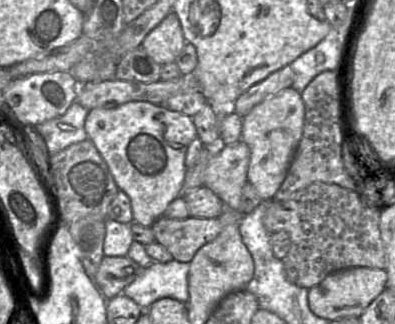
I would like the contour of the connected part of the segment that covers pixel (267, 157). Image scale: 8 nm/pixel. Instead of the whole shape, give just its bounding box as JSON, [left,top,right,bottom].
[241,87,305,201]

